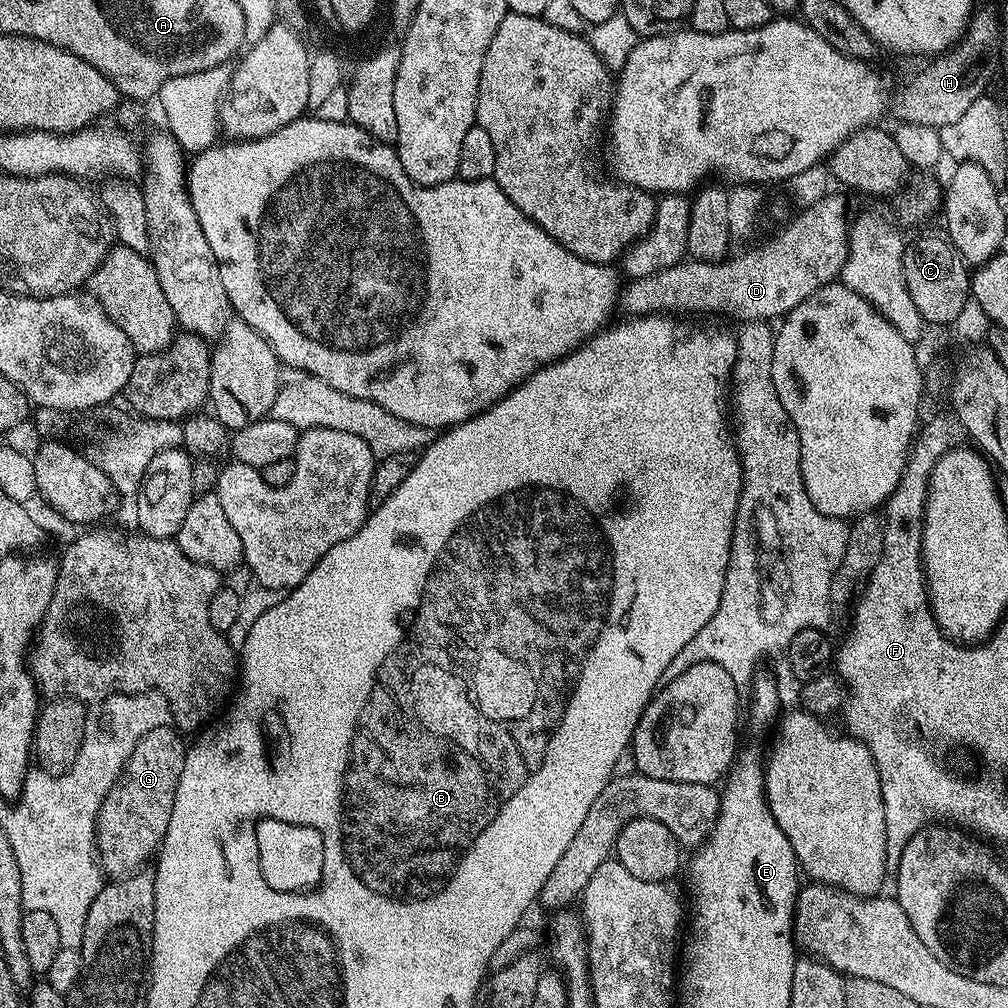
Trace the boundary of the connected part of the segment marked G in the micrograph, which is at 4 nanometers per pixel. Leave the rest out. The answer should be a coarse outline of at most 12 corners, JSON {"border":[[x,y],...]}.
{"border":[[147,732],[96,819],[109,877],[143,869],[170,826],[186,751]]}

